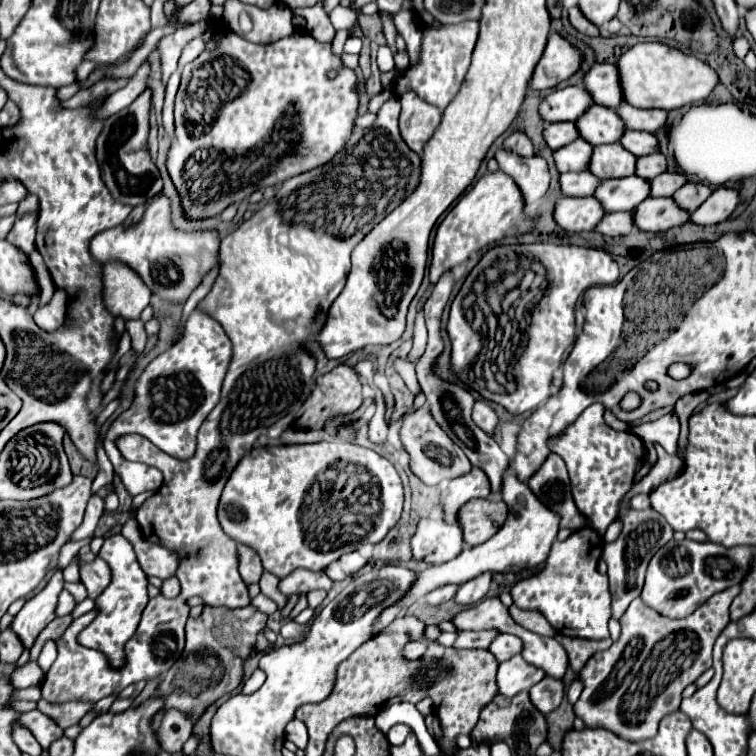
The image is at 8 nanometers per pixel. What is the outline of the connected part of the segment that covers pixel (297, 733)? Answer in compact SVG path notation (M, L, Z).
M293 719L285 728L285 739L293 741L299 749L305 749L309 739L307 727L299 719Z

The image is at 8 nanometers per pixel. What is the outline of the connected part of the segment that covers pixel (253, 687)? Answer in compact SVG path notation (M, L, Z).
M255 669L255 673L253 673L249 679L245 679L245 683L243 683L243 693L253 693L253 691L257 691L257 689L263 685L263 681L265 681L265 673L263 673L261 669Z

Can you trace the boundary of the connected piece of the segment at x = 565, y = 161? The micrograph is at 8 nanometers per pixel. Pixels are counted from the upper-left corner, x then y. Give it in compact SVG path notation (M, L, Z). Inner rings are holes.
M577 139L577 141L569 143L567 147L555 151L555 163L561 173L585 171L585 169L589 169L591 155L593 155L593 145L583 139Z

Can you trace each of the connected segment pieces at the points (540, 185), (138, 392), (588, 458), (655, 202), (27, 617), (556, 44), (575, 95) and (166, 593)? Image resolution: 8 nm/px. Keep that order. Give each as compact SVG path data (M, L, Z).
M497 149L495 159L499 169L515 179L519 189L523 191L525 205L535 203L541 199L549 189L549 167L541 155L521 157L509 149Z
M195 309L185 323L183 337L171 349L145 365L141 377L135 383L135 397L131 407L111 423L103 439L107 457L131 497L145 491L157 491L163 483L163 473L155 467L123 459L119 449L115 449L115 437L125 433L139 433L171 457L189 459L195 453L195 435L199 431L199 423L203 423L211 407L215 407L219 401L219 387L227 371L229 357L231 343L227 335L223 335L223 329L219 329L219 323L215 323L215 319L207 319L203 311Z
M589 405L573 425L569 425L559 437L551 439L549 449L563 457L567 463L570 489L577 509L591 521L591 527L605 533L609 523L619 515L623 497L633 487L633 475L641 459L645 459L643 441L631 431L615 431L603 421L603 405Z
M647 197L643 205L635 209L635 225L641 231L661 233L673 227L681 227L691 219L683 207L675 203L673 197Z
M57 569L49 579L47 587L39 591L35 597L31 597L25 603L25 607L17 613L11 629L17 633L25 649L31 649L37 635L55 619L55 605L61 589L63 589L63 573L61 569Z
M551 31L543 59L539 61L539 67L535 67L531 89L557 87L559 83L575 75L581 69L581 63L583 63L581 49L571 45L561 33Z
M577 85L577 87L557 89L551 95L547 95L543 99L543 103L539 105L539 109L541 109L539 113L549 123L577 121L591 105L593 105L591 93L587 93L587 89Z
M169 577L169 579L163 581L163 587L161 587L163 597L175 597L175 595L179 595L179 591L181 591L179 581L175 577Z

